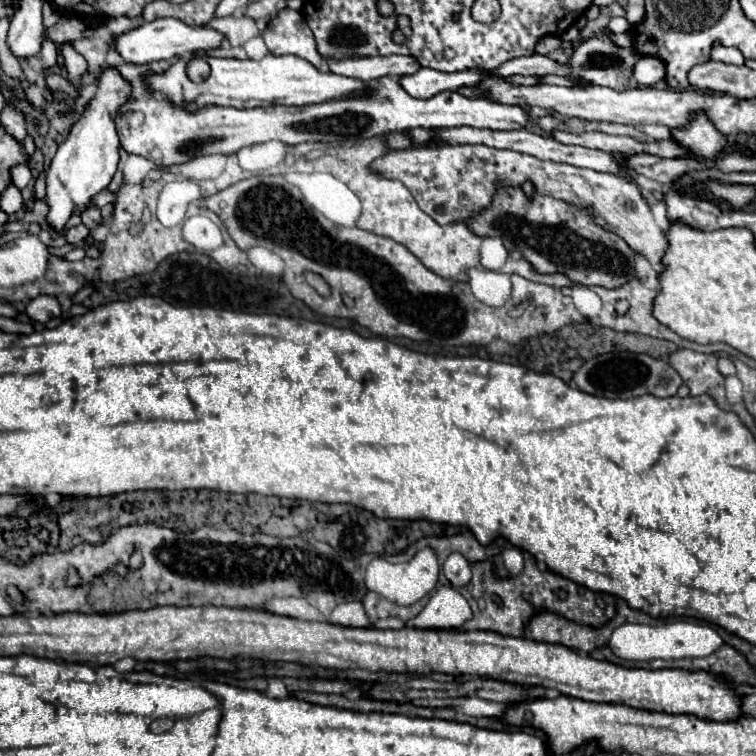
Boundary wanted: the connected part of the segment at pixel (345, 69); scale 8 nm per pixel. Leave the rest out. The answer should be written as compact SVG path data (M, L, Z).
M376 56L370 60L328 60L330 70L354 76L364 82L382 76L406 76L418 72L420 64L412 56Z

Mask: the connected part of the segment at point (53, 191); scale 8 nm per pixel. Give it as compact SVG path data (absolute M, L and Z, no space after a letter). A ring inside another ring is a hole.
M104 66L98 78L98 90L86 104L80 120L72 126L68 138L58 146L56 156L46 172L46 202L50 206L48 222L58 230L64 230L68 218L74 212L82 212L94 194L108 188L120 158L120 140L116 134L118 108L130 100L132 86L122 78L116 66Z

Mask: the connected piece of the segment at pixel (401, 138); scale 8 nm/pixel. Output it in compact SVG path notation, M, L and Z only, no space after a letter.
M390 132L388 134L388 146L392 150L404 150L404 148L410 148L410 140L400 132Z

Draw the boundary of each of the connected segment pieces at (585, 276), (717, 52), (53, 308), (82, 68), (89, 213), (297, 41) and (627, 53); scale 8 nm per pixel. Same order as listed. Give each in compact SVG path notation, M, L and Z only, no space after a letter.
M506 188L496 192L492 208L480 212L476 218L466 220L466 224L478 236L500 236L508 252L518 248L538 272L562 272L576 284L618 288L634 278L632 250L620 236L602 230L600 226L592 224L590 218L590 210L574 208L550 196L534 194L532 200L526 200L522 190Z
M720 44L714 46L712 60L720 60L724 64L734 64L734 66L742 66L746 62L746 58L742 56L742 52L738 48L722 48Z
M36 296L34 300L30 300L30 304L26 306L26 314L36 320L46 324L50 318L58 318L60 316L60 304L54 296Z
M66 44L62 48L62 54L64 54L64 64L66 64L66 76L68 80L74 84L80 80L80 76L86 72L86 60L82 54L78 54L70 44Z
M90 206L82 212L82 224L88 228L88 230L94 230L98 224L102 222L102 214L100 214L100 208L96 206Z
M288 6L280 8L278 14L266 22L260 34L272 54L294 54L320 68L322 56L318 56L314 36L300 12Z
M588 38L572 54L572 78L584 78L590 84L626 90L632 68L640 60L632 48L618 48L610 40Z

